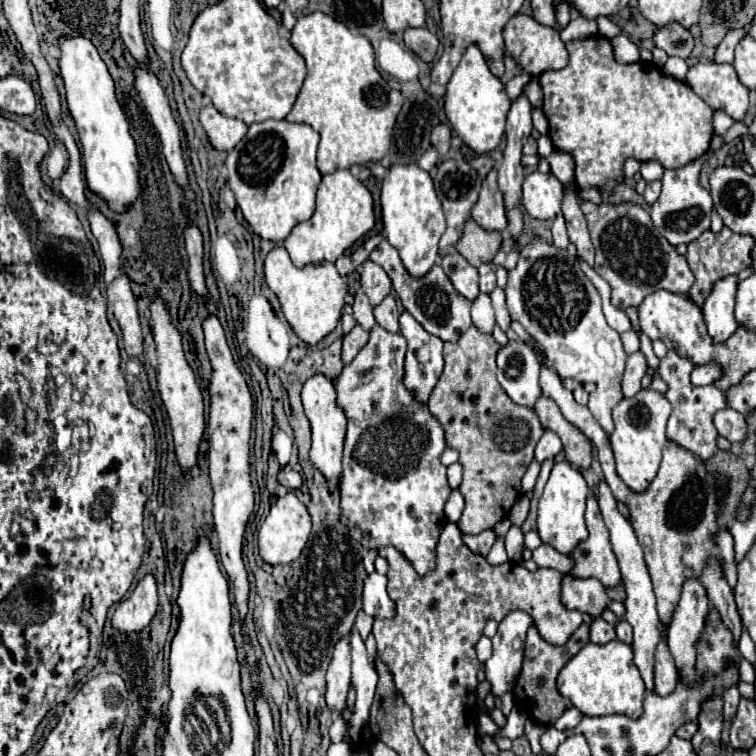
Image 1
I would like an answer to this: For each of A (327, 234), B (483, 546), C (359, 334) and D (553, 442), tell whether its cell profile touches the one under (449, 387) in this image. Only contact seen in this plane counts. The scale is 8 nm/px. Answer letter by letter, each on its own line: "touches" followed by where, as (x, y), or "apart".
A: apart
B: touches (478, 533)
C: apart
D: touches (536, 444)

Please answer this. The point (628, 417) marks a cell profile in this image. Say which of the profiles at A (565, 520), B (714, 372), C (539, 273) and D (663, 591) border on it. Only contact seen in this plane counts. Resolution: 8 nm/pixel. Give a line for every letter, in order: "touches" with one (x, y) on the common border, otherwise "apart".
A: apart
B: apart
C: touches (612, 418)
D: touches (620, 476)

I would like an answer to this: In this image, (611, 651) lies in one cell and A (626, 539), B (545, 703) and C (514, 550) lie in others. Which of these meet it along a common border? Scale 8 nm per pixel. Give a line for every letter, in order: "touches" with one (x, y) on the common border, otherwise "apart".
A: touches (637, 667)
B: touches (560, 670)
C: apart

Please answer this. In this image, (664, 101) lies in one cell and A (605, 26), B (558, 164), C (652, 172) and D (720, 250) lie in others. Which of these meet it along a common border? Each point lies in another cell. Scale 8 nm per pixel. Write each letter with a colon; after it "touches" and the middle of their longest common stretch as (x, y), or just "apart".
A: touches (604, 36)
B: touches (572, 159)
C: touches (656, 161)
D: apart

